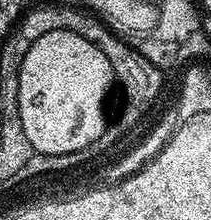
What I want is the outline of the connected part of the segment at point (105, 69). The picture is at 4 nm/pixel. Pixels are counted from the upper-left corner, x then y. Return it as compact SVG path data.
M55 31L45 33L30 45L30 53L22 61L22 69L18 77L18 109L22 119L22 130L33 146L35 154L59 157L86 149L102 137L104 128L108 126L109 116L104 116L108 107L108 94L114 91L114 76L110 61L106 61L106 53L98 49L88 40L87 35L79 35L73 31Z

